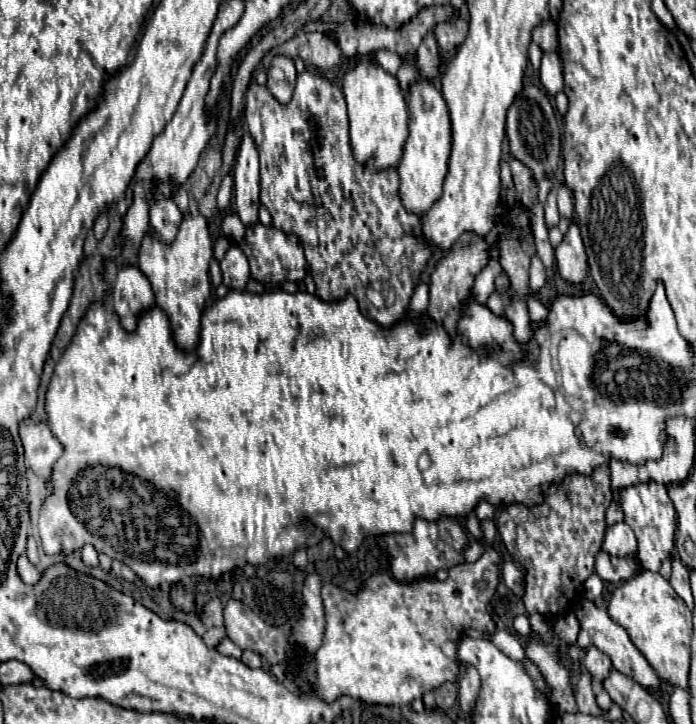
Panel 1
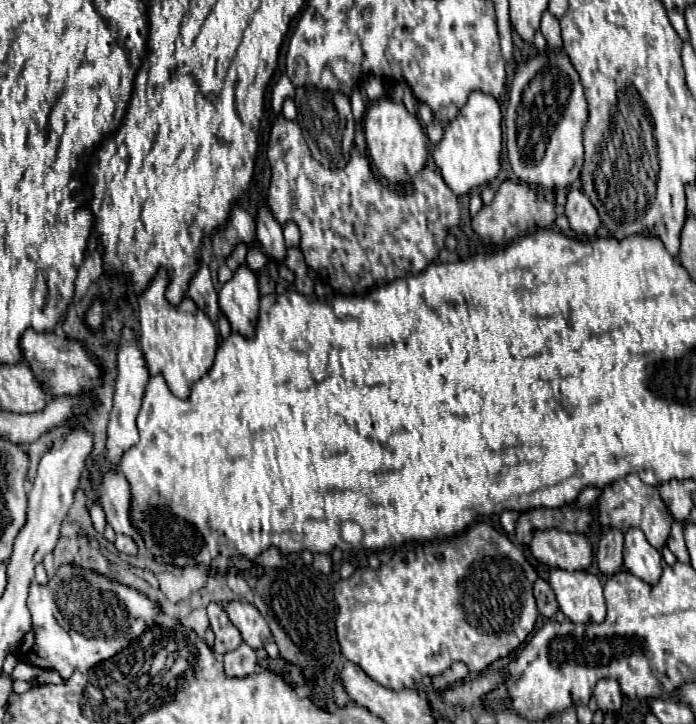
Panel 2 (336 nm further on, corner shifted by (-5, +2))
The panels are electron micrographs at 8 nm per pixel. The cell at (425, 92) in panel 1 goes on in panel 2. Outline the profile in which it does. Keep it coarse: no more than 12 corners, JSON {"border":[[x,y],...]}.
{"border":[[473,91],[433,147],[449,189],[467,195],[501,169],[503,113]]}

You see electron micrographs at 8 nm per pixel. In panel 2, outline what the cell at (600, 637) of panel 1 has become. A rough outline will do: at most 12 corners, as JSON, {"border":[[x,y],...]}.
{"border":[[551,569],[573,623],[605,619],[603,585],[589,571]]}

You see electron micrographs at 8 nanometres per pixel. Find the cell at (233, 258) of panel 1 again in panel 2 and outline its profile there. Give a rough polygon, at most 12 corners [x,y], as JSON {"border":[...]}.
{"border":[[241,265],[219,291],[231,331],[255,335],[259,289]]}

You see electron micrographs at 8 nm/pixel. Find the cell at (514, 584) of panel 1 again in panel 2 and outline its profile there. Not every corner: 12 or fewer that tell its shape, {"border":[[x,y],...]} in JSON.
{"border":[[545,579],[535,583],[535,599],[547,619],[559,611],[555,593]]}

